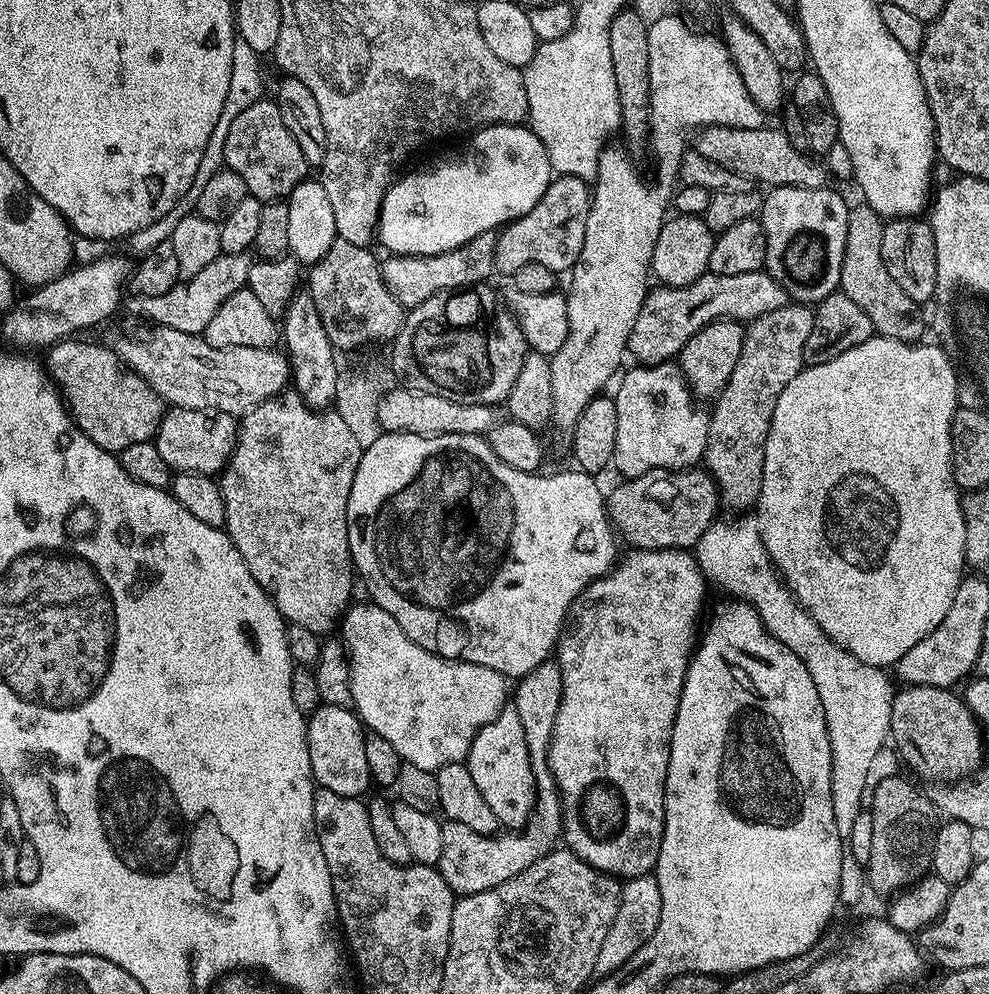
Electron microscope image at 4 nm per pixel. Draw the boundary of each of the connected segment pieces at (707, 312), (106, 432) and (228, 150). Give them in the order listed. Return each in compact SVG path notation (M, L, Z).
M767 270L750 274L718 274L707 271L702 278L690 282L690 286L656 286L642 302L638 318L634 318L634 330L630 330L628 339L628 352L636 355L641 365L662 364L679 357L686 342L690 342L690 338L694 338L694 334L698 334L698 330L702 330L702 326L710 322L751 322L762 318L762 314L782 310L782 306L788 303L788 291Z
M65 338L46 352L46 371L52 383L60 389L60 395L77 428L82 429L95 444L102 446L102 450L113 454L126 450L126 446L134 446L134 442L152 440L166 411L160 395L133 368L128 367L111 347L103 348L100 344L80 339L84 338Z
M272 98L257 100L231 123L230 132L226 135L224 163L231 172L238 174L238 178L242 178L242 182L246 182L248 195L261 202L284 200L294 190L294 186L301 184L310 172L306 158L302 158L302 150L298 150L298 142L294 142L294 134L286 130L286 122L282 122L282 114Z

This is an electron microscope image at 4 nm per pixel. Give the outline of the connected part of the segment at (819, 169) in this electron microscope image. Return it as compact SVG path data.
M711 124L709 128L699 129L695 136L694 151L702 154L702 158L710 158L710 162L718 162L718 166L726 166L726 170L734 170L734 174L742 174L757 185L768 184L769 189L829 187L828 169L808 152L796 150L779 127L735 128Z

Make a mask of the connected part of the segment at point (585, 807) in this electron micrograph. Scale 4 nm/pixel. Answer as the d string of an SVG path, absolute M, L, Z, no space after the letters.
M646 548L629 553L612 571L589 584L568 612L554 653L562 674L562 702L548 751L548 765L564 808L563 843L590 866L617 878L649 875L658 862L670 742L688 662L698 644L696 623L704 608L706 585L691 551Z

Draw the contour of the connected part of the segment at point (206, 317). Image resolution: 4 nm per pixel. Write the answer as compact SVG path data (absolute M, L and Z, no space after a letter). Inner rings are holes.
M248 252L222 254L214 258L214 262L206 266L206 270L200 271L194 278L175 284L173 288L166 290L166 294L158 294L158 298L132 296L129 304L127 301L126 308L140 316L149 316L154 322L153 325L162 328L182 330L186 334L203 333L206 322L214 318L218 306L222 306L222 302L226 302L230 294L247 285L252 263Z

